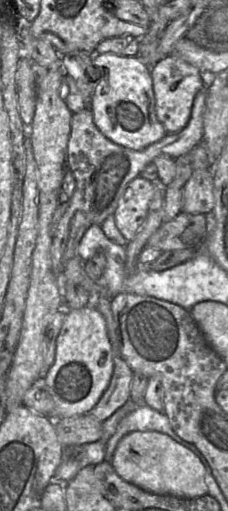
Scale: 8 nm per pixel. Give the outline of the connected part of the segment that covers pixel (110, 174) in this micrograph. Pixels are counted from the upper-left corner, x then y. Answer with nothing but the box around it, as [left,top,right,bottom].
[50,85,207,275]

